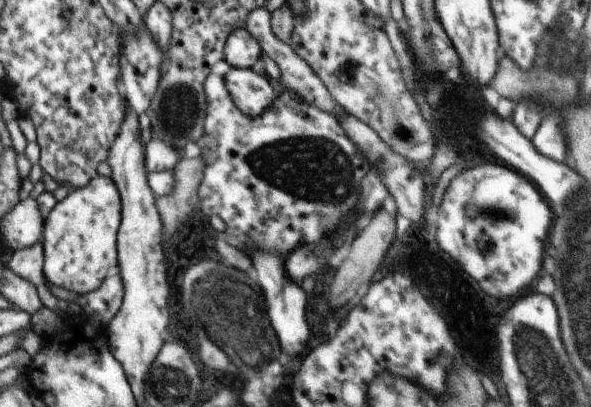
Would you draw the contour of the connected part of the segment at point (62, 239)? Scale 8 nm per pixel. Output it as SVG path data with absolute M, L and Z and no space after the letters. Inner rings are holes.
M96 177L88 186L69 192L45 218L44 230L44 274L50 285L59 286L76 294L88 294L99 289L113 267L119 265L117 259L117 233L123 221L121 192L112 177Z

